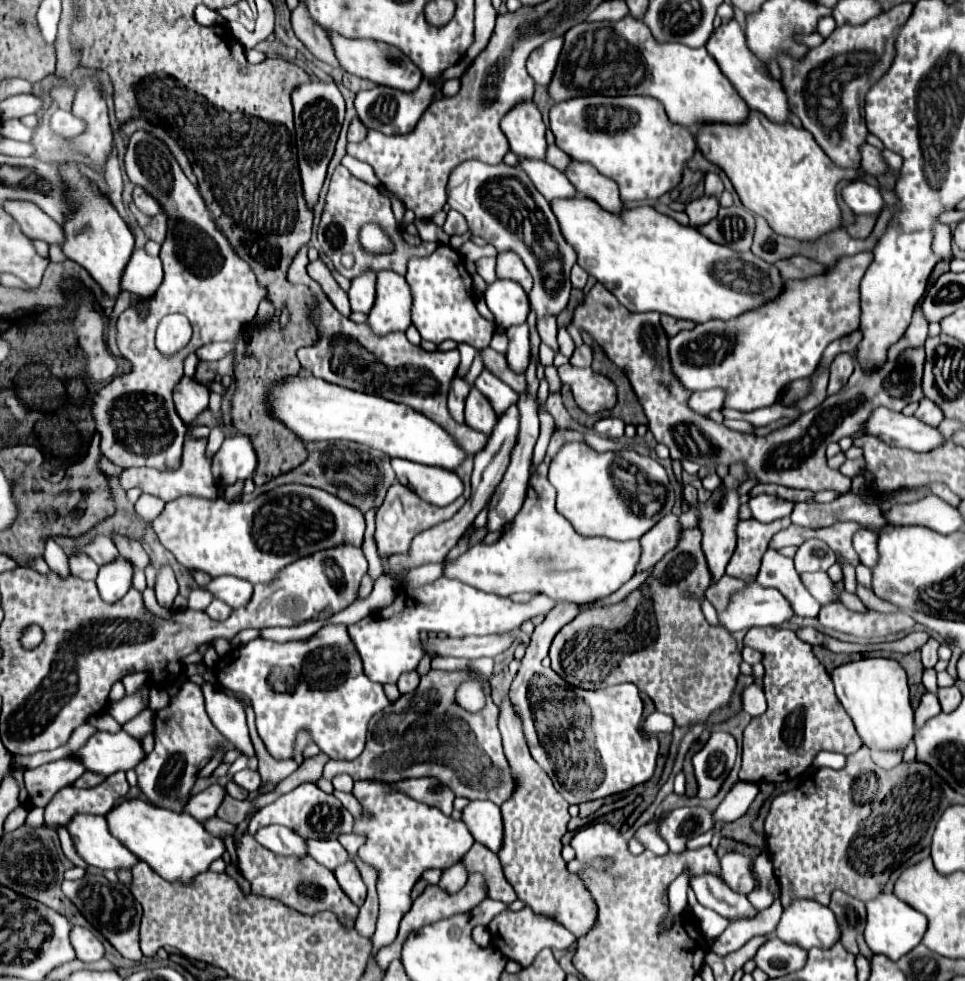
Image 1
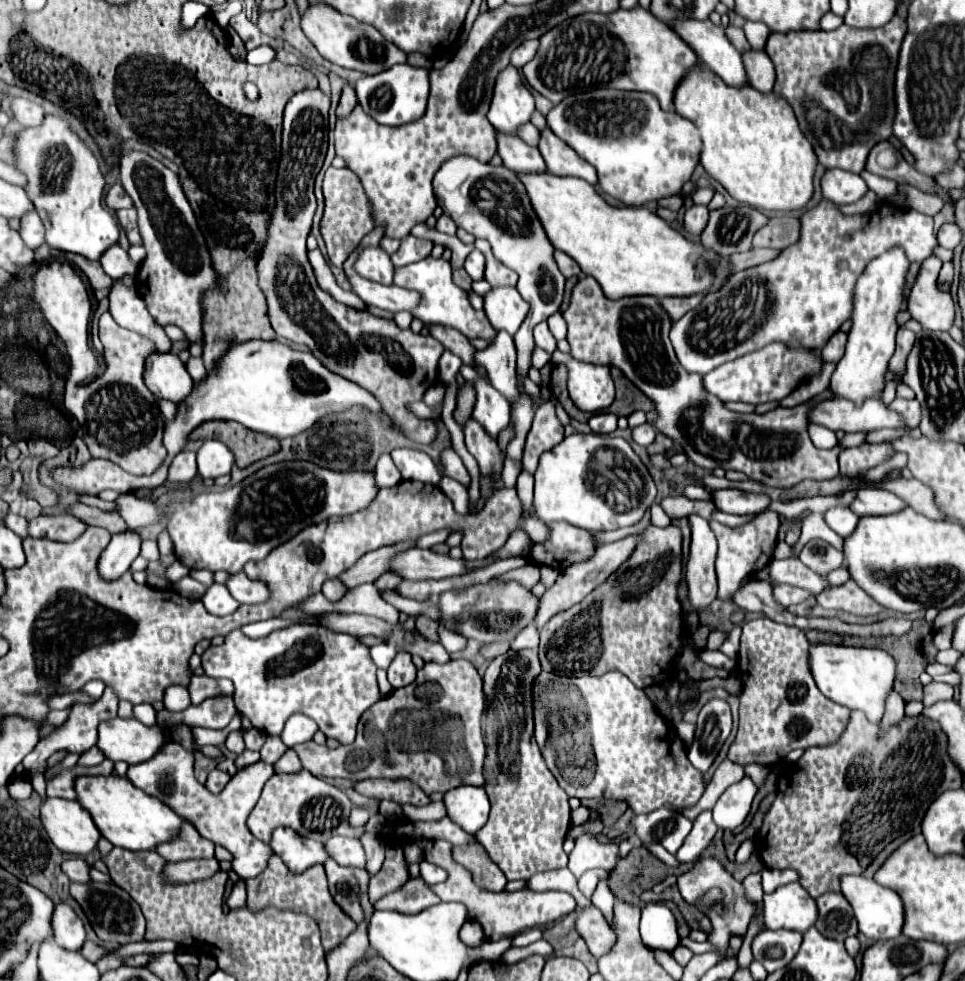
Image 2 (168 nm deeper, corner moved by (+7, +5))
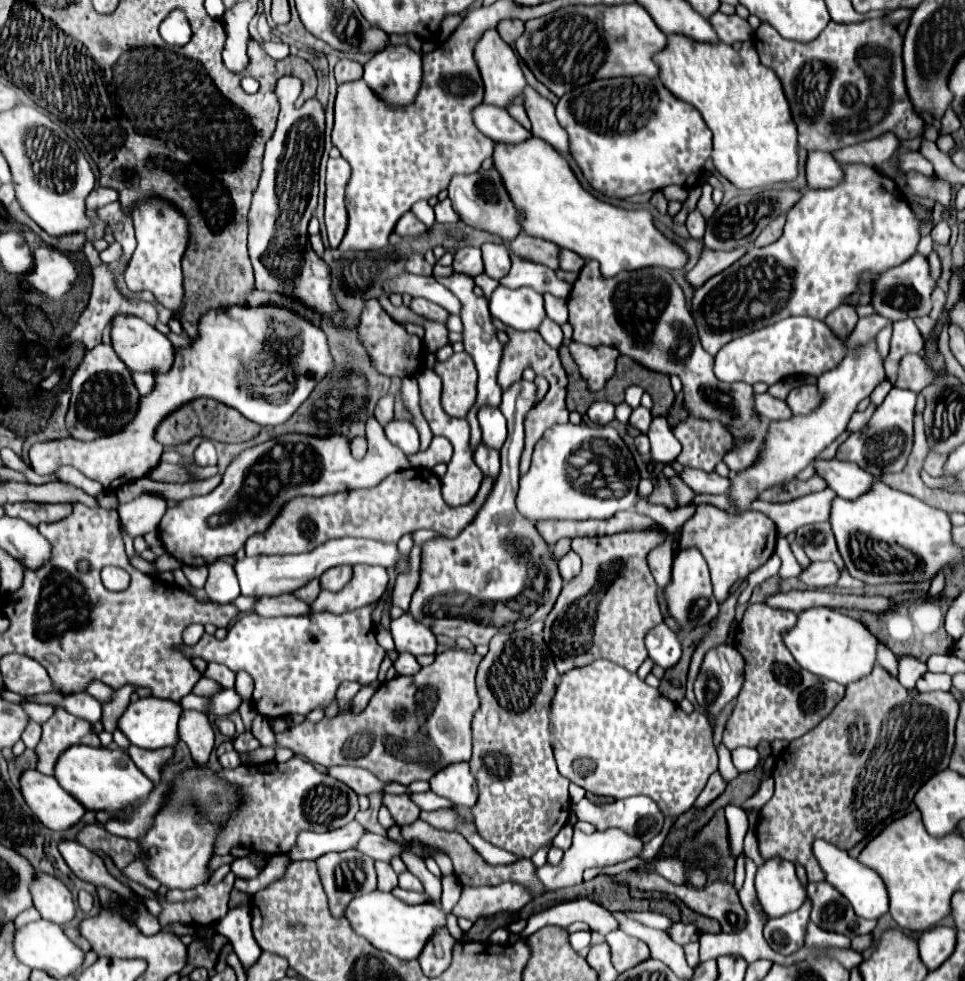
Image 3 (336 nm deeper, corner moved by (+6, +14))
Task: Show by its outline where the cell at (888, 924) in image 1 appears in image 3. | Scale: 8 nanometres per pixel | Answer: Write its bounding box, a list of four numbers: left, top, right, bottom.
[814,840,890,920]

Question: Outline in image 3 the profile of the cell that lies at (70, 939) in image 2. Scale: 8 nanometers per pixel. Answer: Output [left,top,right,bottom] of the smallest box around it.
[32,872,76,926]

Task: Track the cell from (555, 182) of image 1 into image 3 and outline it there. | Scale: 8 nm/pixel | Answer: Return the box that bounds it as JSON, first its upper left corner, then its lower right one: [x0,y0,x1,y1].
[474,104,532,144]

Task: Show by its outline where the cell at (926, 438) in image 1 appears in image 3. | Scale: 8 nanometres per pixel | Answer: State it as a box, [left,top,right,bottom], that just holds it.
[786,384,822,414]

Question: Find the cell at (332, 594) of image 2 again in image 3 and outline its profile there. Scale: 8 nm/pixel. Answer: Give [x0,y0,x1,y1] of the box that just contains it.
[294,578,320,604]

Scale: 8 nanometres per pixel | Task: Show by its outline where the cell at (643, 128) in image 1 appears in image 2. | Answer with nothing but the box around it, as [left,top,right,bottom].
[547,89,699,207]

